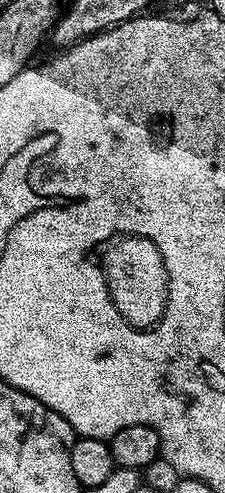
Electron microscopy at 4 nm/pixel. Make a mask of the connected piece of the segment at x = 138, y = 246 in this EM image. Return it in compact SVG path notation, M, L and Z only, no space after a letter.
M129 235L115 242L118 243L107 247L109 250L104 256L104 262L102 261L102 271L107 280L111 300L125 322L130 323L136 329L151 329L160 321L164 314L165 305L168 303L168 273L164 257L161 250L149 238Z

